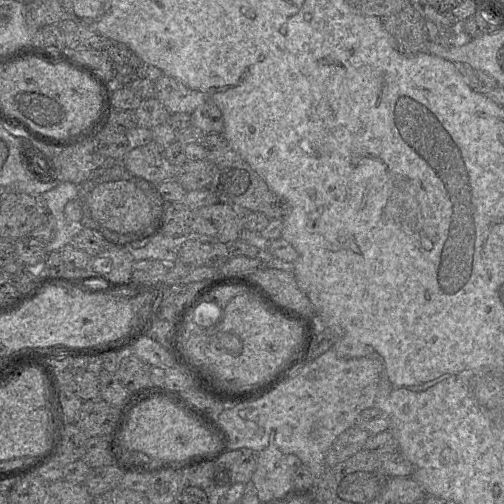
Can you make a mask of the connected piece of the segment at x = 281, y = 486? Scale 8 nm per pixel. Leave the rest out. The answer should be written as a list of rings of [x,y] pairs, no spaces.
[[[276,447],[258,452],[258,462],[251,482],[260,502],[269,502],[283,496],[292,487],[292,471],[286,455]]]

